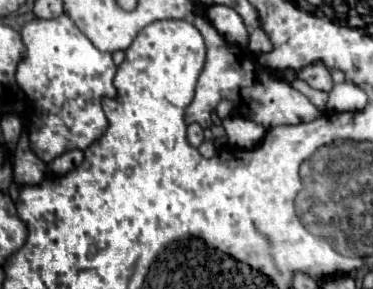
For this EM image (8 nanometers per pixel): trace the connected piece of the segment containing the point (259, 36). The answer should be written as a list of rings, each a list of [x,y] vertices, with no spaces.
[[[253,29],[249,35],[249,51],[259,55],[259,53],[269,53],[271,49],[273,49],[273,43],[267,37],[267,33],[263,29]]]

